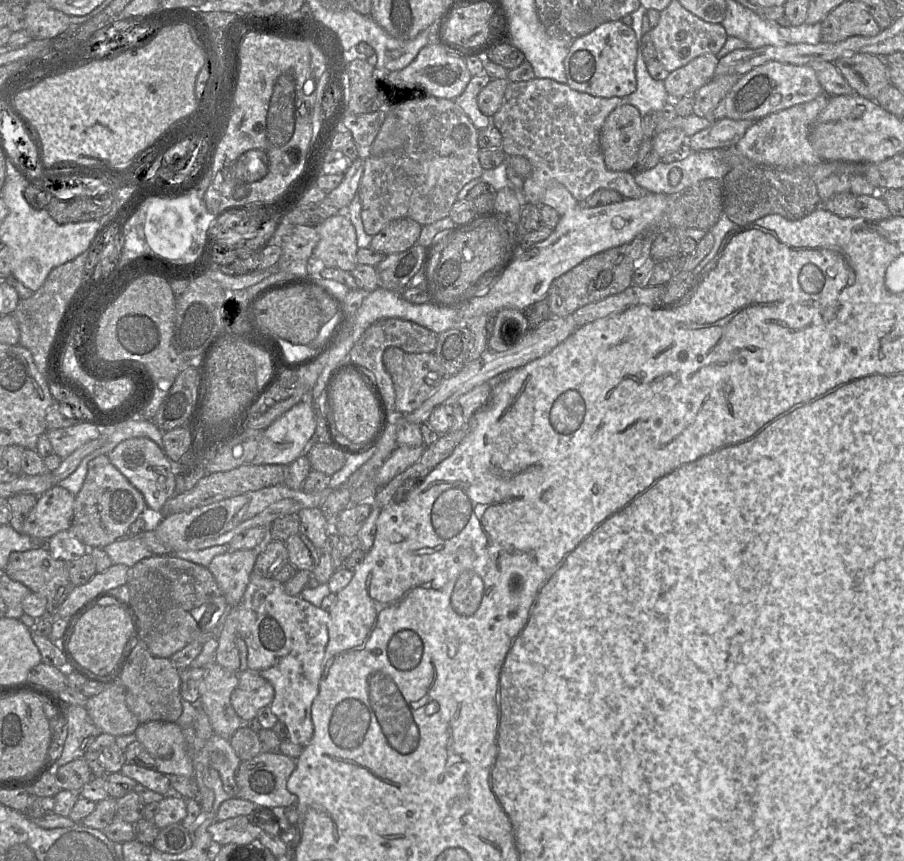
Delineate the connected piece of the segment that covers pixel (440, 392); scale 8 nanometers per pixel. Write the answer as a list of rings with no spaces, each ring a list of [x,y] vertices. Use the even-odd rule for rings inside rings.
[[[571,315],[567,317],[549,317],[538,327],[530,328],[523,338],[512,348],[503,352],[495,352],[487,349],[479,358],[468,361],[461,371],[452,376],[446,376],[419,408],[409,414],[397,416],[403,417],[405,420],[418,425],[427,423],[431,413],[436,408],[442,405],[453,405],[461,395],[469,392],[474,387],[492,380],[499,374],[511,373],[512,371],[543,357],[566,340],[577,328]]]

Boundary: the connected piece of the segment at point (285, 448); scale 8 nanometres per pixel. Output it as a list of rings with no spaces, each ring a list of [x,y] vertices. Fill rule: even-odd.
[[[311,391],[311,399],[300,401],[264,430],[258,452],[251,464],[280,464],[289,466],[302,455],[306,444],[314,435],[315,429],[316,417]]]

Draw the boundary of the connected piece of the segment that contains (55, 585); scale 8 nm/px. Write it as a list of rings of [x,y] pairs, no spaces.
[[[37,544],[28,551],[11,552],[4,572],[32,593],[43,596],[49,609],[59,606],[73,587],[68,563],[54,559],[45,544]]]

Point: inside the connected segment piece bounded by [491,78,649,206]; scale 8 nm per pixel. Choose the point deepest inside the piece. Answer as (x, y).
(557, 128)

